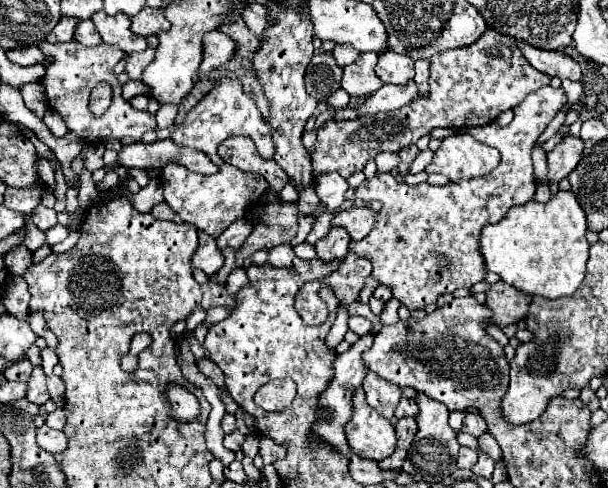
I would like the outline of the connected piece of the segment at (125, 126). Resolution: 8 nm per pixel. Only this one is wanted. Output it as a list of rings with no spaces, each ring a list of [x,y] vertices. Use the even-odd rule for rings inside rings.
[[[78,40],[72,42],[64,42],[64,44],[50,44],[50,42],[40,42],[38,48],[44,52],[44,56],[52,56],[54,62],[48,66],[44,78],[42,78],[42,86],[48,98],[48,106],[52,110],[56,110],[66,126],[70,130],[74,130],[84,142],[96,142],[100,138],[124,138],[130,136],[134,140],[140,140],[140,136],[148,130],[156,130],[156,118],[154,114],[150,114],[148,110],[136,110],[130,106],[128,100],[122,98],[122,86],[118,82],[116,76],[112,76],[112,68],[114,64],[124,56],[122,50],[118,50],[116,46],[110,44],[100,44],[94,48],[82,46]],[[96,82],[108,82],[112,86],[112,104],[106,110],[104,116],[94,118],[90,114],[88,108],[89,98],[92,89],[96,86]]]

